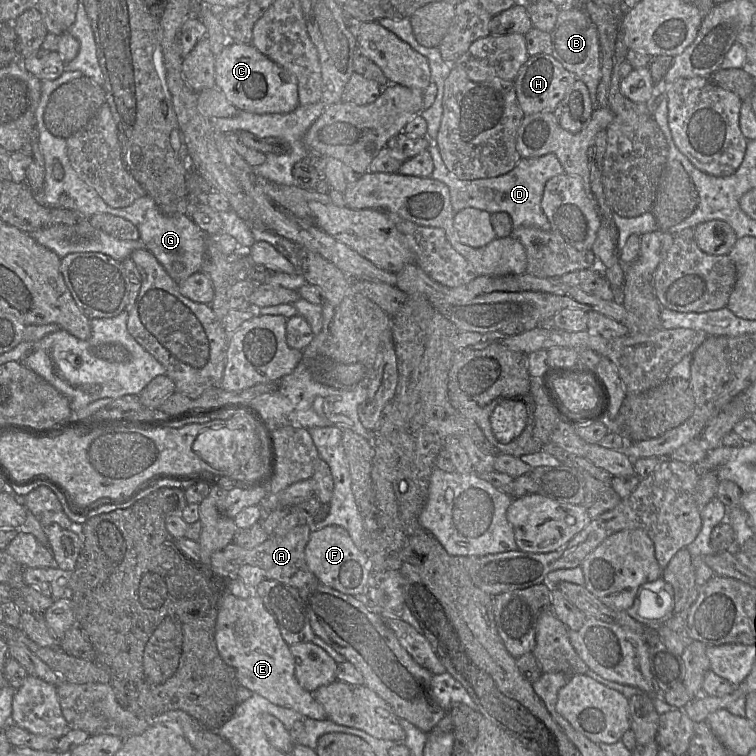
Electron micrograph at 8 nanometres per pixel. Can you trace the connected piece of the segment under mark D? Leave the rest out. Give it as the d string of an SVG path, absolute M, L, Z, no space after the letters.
M430 141L427 150L434 164L431 177L444 183L449 188L455 213L464 208L477 208L490 214L505 212L510 215L514 229L535 227L548 232L552 231L550 223L542 210L541 201L548 180L565 173L554 153L533 158L521 158L511 171L498 177L460 180L446 168L435 141Z

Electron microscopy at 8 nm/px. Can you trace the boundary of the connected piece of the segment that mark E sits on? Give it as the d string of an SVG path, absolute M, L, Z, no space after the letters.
M229 577L222 578L224 587L221 594L225 595L216 620L215 642L223 661L235 669L238 684L275 705L300 713L304 718L328 719L327 712L313 694L299 685L290 646L282 638L276 620L262 599L256 594L247 599L232 595L228 589Z

